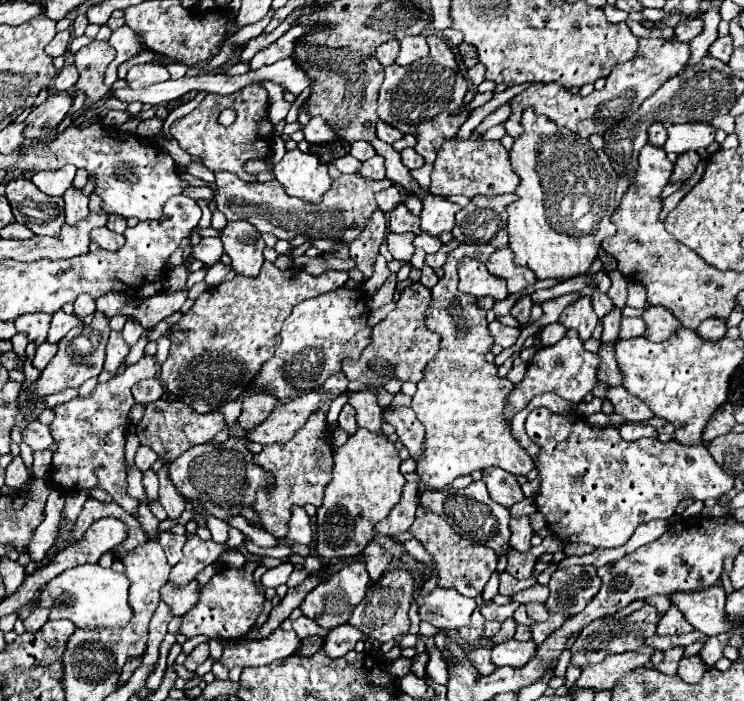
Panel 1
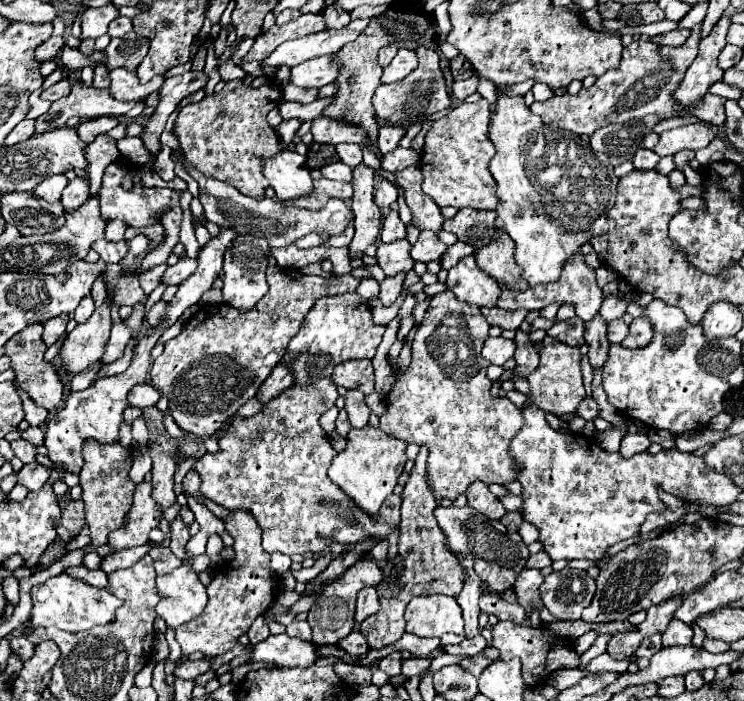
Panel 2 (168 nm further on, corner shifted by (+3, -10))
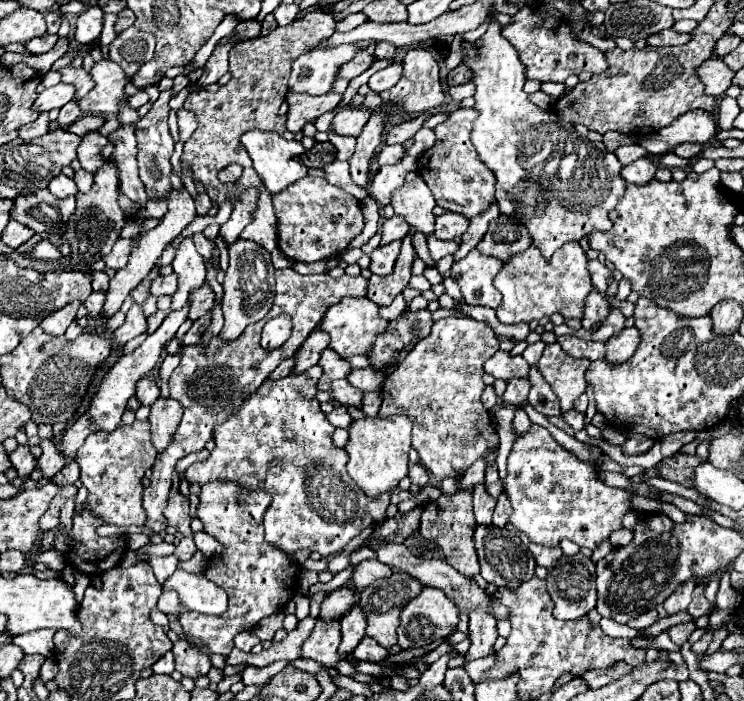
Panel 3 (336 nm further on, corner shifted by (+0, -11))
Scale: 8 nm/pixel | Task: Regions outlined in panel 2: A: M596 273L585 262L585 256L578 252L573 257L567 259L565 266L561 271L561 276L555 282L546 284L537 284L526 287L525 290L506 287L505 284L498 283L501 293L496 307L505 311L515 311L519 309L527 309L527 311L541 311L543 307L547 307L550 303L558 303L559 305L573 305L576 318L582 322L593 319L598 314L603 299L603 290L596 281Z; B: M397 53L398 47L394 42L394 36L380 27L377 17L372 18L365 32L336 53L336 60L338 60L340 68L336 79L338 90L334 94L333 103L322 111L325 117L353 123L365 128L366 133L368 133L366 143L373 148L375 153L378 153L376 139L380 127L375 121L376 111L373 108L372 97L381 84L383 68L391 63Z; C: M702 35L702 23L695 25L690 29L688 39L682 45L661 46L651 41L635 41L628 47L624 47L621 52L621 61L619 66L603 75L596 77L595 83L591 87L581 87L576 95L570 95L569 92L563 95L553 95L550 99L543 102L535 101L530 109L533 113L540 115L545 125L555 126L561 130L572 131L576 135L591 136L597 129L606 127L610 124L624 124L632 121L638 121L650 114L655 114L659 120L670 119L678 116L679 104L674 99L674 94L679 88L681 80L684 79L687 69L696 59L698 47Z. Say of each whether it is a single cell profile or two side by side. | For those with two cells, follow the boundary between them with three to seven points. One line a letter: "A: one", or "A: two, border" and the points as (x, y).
A: one
B: two, border (394, 42), (383, 46), (377, 52), (376, 61), (382, 68)
C: one

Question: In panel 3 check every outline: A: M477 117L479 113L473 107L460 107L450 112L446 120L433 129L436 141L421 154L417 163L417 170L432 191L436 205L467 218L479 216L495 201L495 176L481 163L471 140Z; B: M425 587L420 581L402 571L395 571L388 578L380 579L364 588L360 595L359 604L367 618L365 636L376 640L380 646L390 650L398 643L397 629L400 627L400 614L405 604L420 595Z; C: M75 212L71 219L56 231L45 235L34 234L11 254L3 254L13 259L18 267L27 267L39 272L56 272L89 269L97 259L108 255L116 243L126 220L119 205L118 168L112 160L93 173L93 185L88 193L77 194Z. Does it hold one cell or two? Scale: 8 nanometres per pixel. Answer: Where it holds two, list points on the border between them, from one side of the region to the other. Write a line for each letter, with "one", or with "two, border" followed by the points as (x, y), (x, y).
A: one
B: one
C: one

